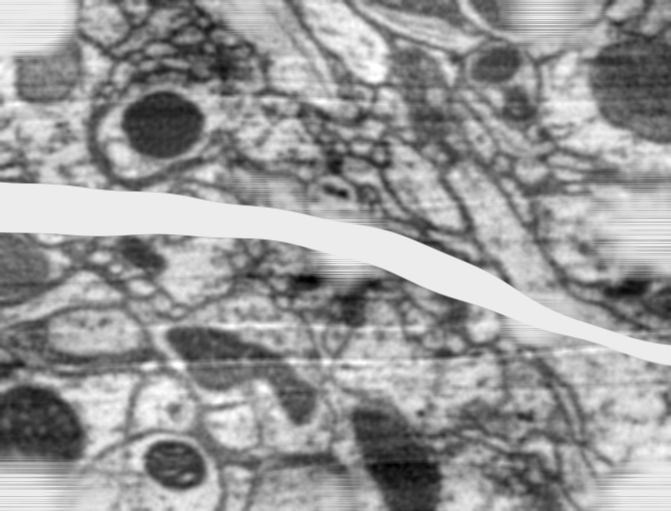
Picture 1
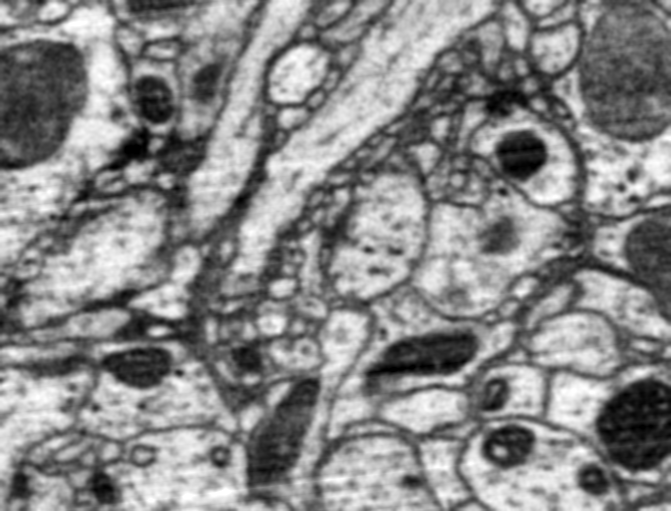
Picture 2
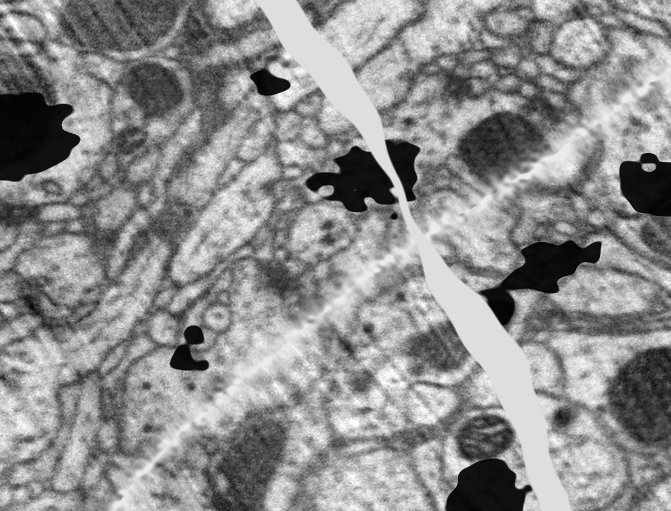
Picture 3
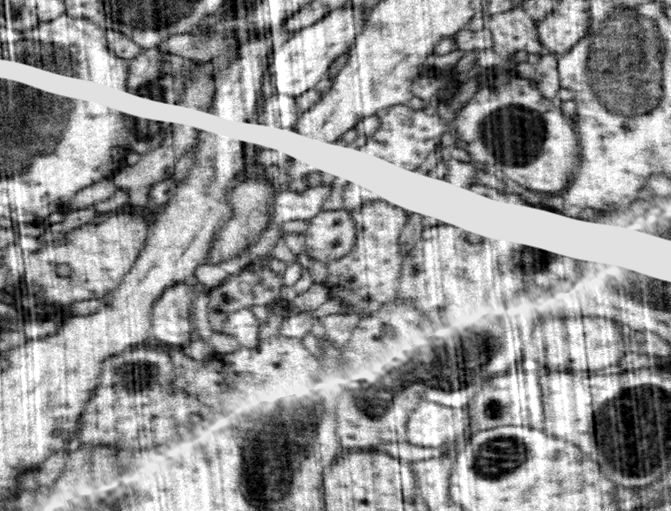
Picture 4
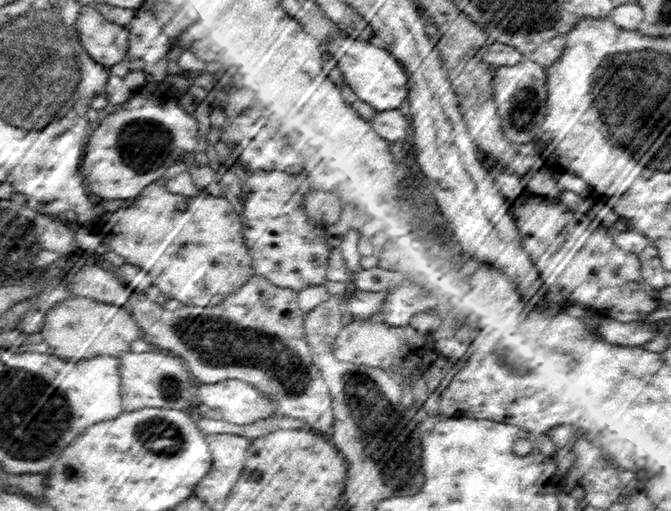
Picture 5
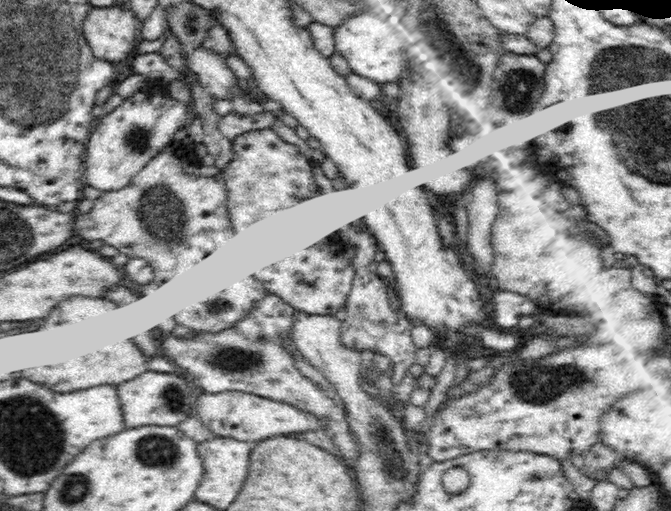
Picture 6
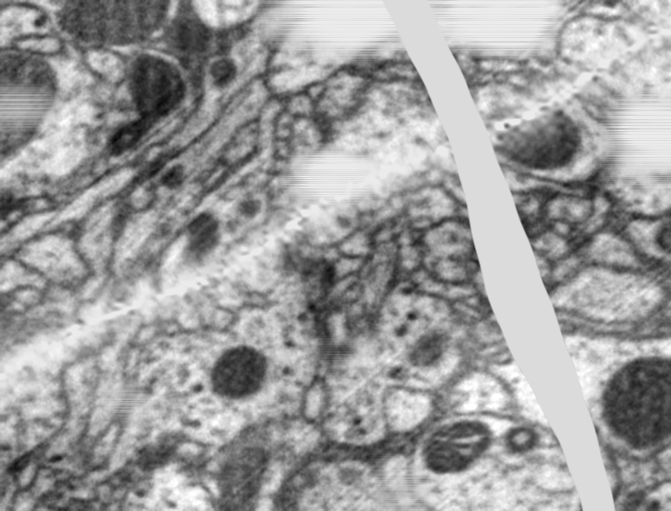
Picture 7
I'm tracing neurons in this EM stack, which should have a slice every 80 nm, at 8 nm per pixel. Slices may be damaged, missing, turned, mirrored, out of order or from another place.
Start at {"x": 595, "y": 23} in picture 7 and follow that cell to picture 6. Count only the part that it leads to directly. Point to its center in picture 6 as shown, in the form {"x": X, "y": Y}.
{"x": 113, "y": 35}

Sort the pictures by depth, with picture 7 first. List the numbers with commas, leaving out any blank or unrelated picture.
7, 3, 1, 4, 5, 2, 6

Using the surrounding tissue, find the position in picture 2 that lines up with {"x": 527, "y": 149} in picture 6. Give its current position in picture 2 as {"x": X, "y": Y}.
{"x": 149, "y": 133}

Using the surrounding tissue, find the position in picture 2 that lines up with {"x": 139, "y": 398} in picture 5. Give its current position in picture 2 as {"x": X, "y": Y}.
{"x": 524, "y": 405}

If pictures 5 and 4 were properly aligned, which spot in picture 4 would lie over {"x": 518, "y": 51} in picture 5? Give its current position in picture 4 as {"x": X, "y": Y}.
{"x": 153, "y": 42}

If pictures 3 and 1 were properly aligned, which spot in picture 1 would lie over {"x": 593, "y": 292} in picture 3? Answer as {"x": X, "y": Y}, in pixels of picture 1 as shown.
{"x": 105, "y": 324}

